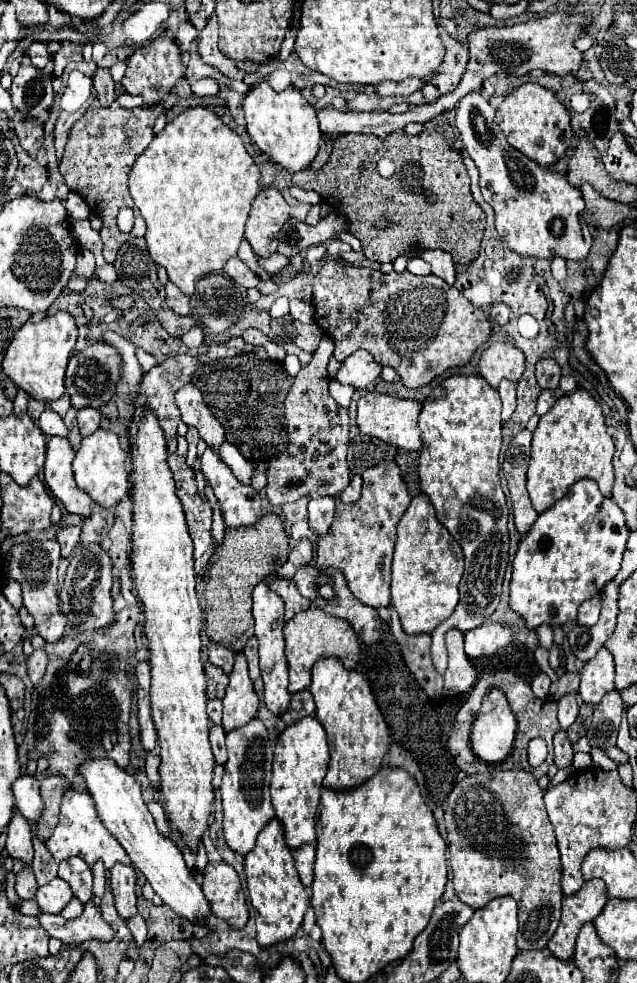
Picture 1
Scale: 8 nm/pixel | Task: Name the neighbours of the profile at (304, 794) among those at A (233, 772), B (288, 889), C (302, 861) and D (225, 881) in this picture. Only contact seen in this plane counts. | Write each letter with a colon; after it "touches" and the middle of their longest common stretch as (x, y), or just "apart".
A: touches (270, 779)
B: touches (283, 833)
C: touches (303, 844)
D: apart

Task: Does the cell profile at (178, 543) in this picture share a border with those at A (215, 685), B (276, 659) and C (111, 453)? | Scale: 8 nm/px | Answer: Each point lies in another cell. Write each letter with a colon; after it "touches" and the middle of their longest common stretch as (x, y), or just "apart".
A: touches (205, 677)
B: apart
C: touches (129, 471)

